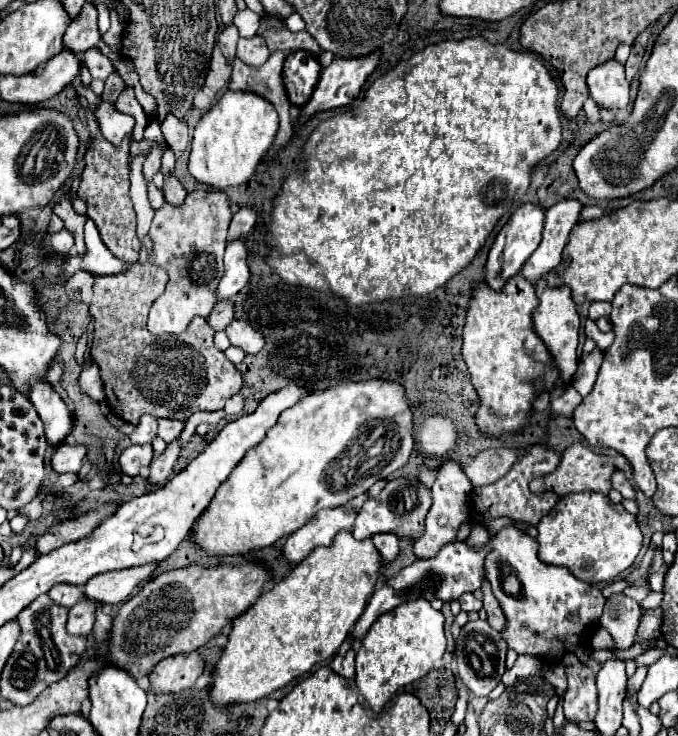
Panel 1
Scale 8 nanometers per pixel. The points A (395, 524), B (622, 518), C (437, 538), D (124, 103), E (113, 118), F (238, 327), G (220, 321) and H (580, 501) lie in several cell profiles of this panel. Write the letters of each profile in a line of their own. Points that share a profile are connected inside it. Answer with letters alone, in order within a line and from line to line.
A
B H
C
D
E
F
G

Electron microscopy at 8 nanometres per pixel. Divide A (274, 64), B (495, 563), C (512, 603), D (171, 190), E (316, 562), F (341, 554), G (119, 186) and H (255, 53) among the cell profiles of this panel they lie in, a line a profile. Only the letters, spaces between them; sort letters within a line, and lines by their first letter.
A
B C
D
E F
G
H

